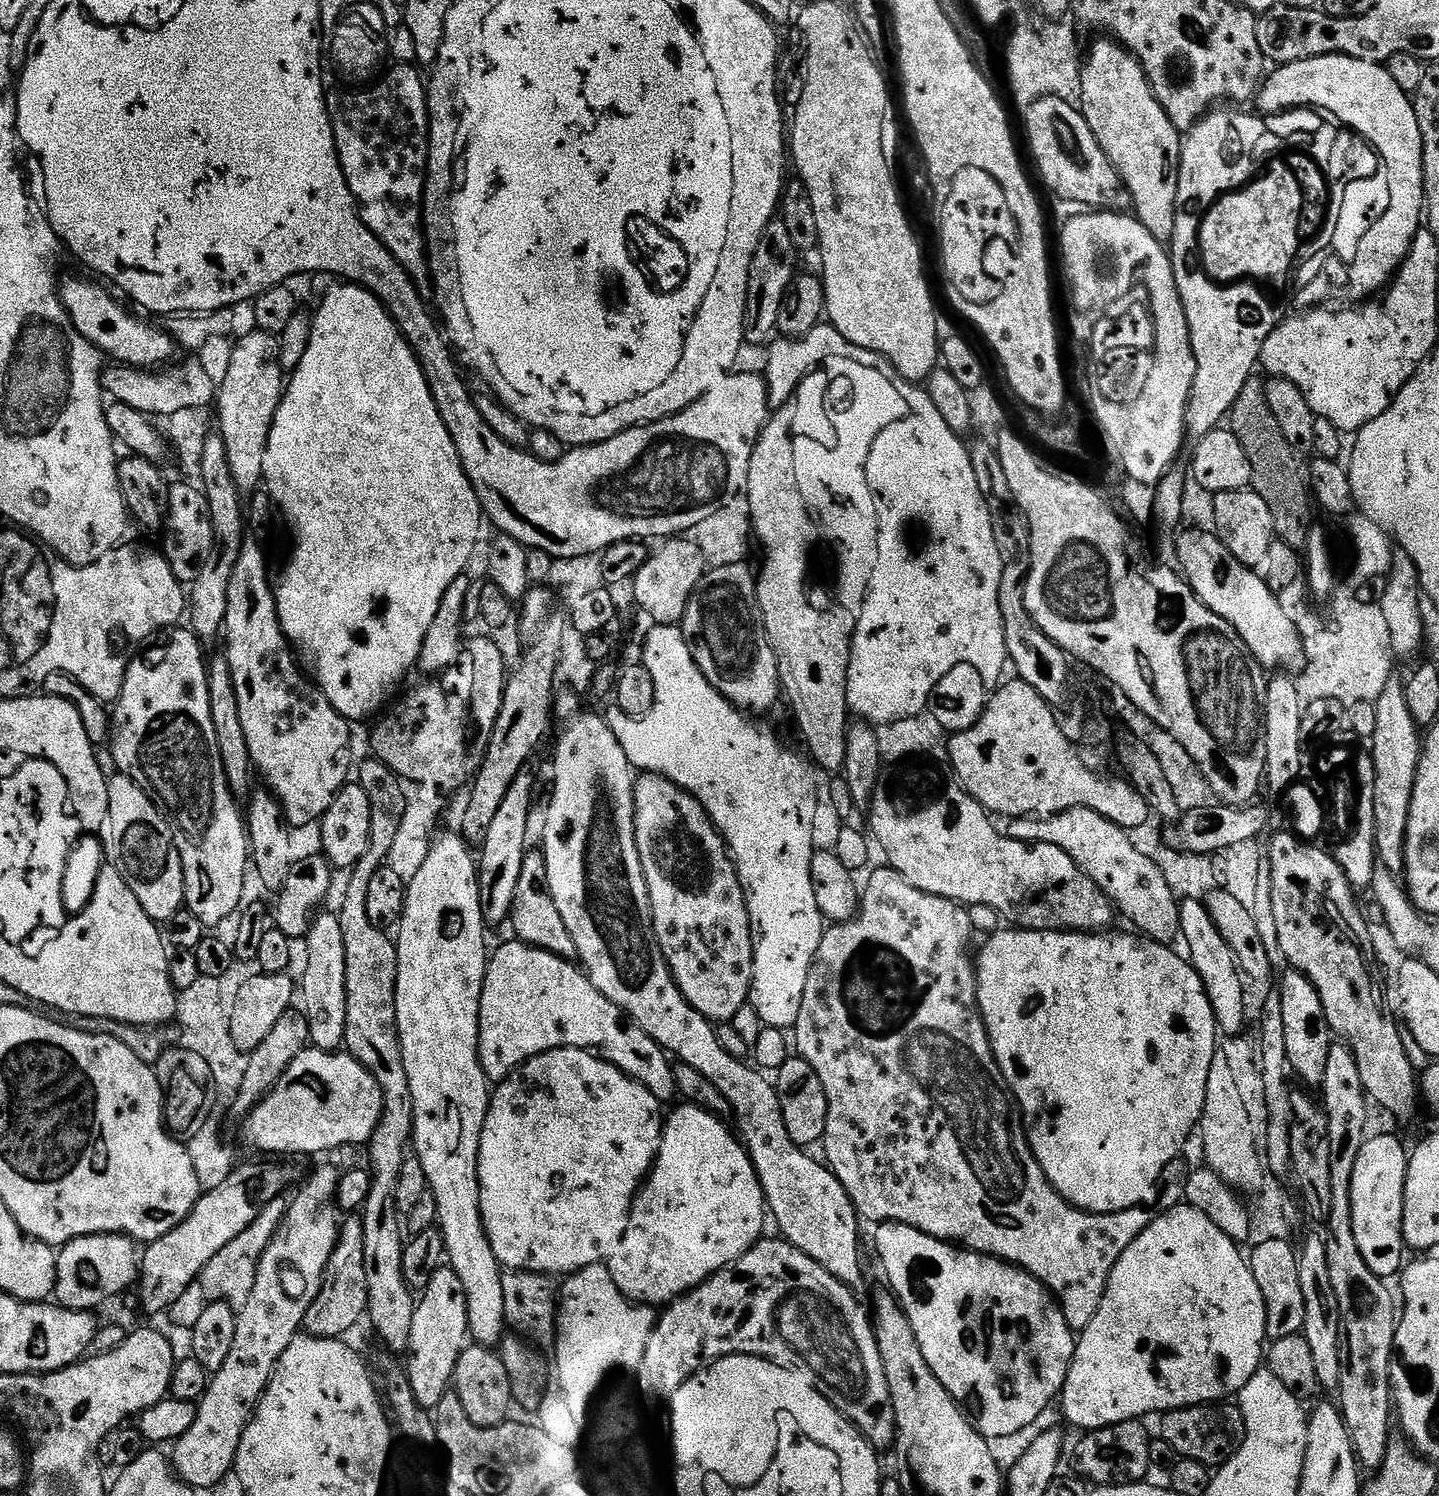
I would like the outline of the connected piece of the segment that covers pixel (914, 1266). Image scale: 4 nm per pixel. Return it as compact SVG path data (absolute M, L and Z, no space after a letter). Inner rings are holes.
M881 1224L876 1231L876 1252L884 1263L884 1272L888 1275L887 1287L891 1289L901 1308L910 1318L910 1326L914 1326L914 1334L918 1338L918 1346L922 1346L922 1358L926 1358L926 1366L934 1370L938 1382L946 1386L946 1390L956 1403L963 1406L972 1423L989 1441L997 1442L1003 1436L1016 1436L1023 1428L1028 1428L1048 1408L1048 1403L1055 1401L1064 1391L1064 1383L1068 1377L1068 1371L1072 1365L1072 1359L1076 1353L1077 1337L1071 1326L1066 1322L1060 1305L1056 1303L1051 1292L1044 1287L1044 1283L1034 1278L1015 1264L1008 1264L1004 1260L996 1260L993 1256L984 1256L980 1252L961 1250L953 1246L947 1240L935 1240L932 1236L922 1234L905 1224Z

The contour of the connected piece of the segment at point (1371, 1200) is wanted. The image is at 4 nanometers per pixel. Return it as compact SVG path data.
M1372 1136L1364 1141L1362 1150L1358 1150L1358 1162L1354 1162L1354 1178L1350 1182L1350 1202L1352 1203L1352 1221L1354 1222L1354 1238L1358 1242L1358 1250L1362 1250L1362 1258L1366 1258L1366 1266L1374 1270L1381 1278L1389 1278L1405 1267L1404 1252L1404 1191L1406 1190L1406 1174L1408 1173L1409 1153L1404 1152L1400 1140L1396 1136Z

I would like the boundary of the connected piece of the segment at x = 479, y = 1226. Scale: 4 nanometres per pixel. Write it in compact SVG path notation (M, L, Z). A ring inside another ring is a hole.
M453 832L440 837L437 835L431 841L426 862L414 878L407 881L404 917L400 919L394 936L398 958L396 1017L402 1062L406 1066L406 1078L410 1078L411 1143L415 1156L422 1162L422 1170L426 1170L428 1190L434 1194L436 1224L444 1239L446 1264L454 1270L454 1274L458 1274L458 1282L462 1282L466 1296L468 1336L476 1339L473 1341L477 1345L496 1346L506 1332L502 1298L504 1272L498 1258L494 1258L494 1250L490 1250L490 1238L486 1238L480 1213L478 1178L480 1139L490 1099L490 1081L480 1065L480 1003L490 947L484 937L486 925L482 914L478 860L463 835Z

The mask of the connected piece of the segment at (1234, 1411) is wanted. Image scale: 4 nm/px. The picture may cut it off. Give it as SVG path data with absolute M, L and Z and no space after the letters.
M1232 1402L1215 1404L1195 1404L1189 1408L1175 1408L1172 1412L1163 1413L1159 1417L1159 1439L1164 1440L1172 1448L1177 1457L1194 1459L1209 1470L1215 1470L1225 1464L1242 1446L1246 1426L1239 1407Z

